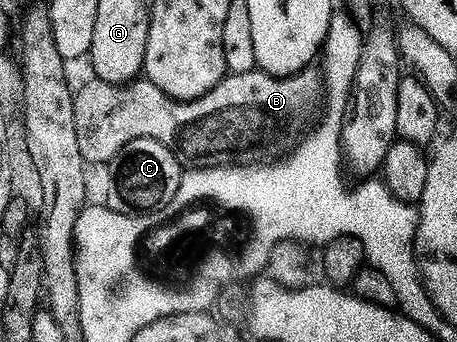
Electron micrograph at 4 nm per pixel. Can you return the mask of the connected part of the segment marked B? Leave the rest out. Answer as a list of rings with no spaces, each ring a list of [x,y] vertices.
[[[257,67],[243,73],[227,72],[222,81],[212,87],[212,91],[191,101],[178,101],[172,95],[164,95],[160,87],[145,79],[135,79],[121,85],[113,85],[95,76],[89,80],[79,89],[77,86],[73,95],[76,144],[80,147],[83,160],[92,164],[113,161],[124,143],[145,137],[156,139],[156,143],[164,143],[168,151],[175,153],[179,161],[190,167],[266,163],[281,158],[298,144],[303,134],[311,128],[324,101],[324,82],[321,68],[318,67],[307,67],[287,77],[273,77]]]

